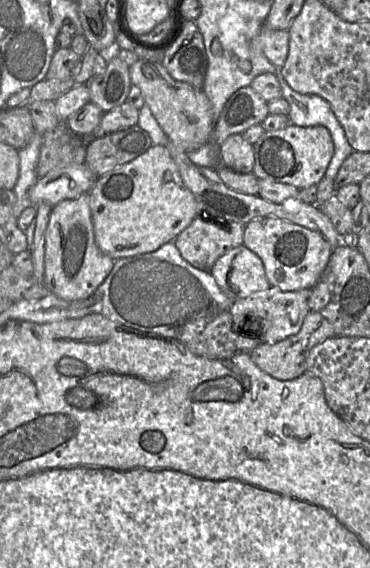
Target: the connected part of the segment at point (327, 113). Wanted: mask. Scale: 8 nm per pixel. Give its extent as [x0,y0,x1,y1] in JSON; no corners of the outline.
[275,71,354,178]

